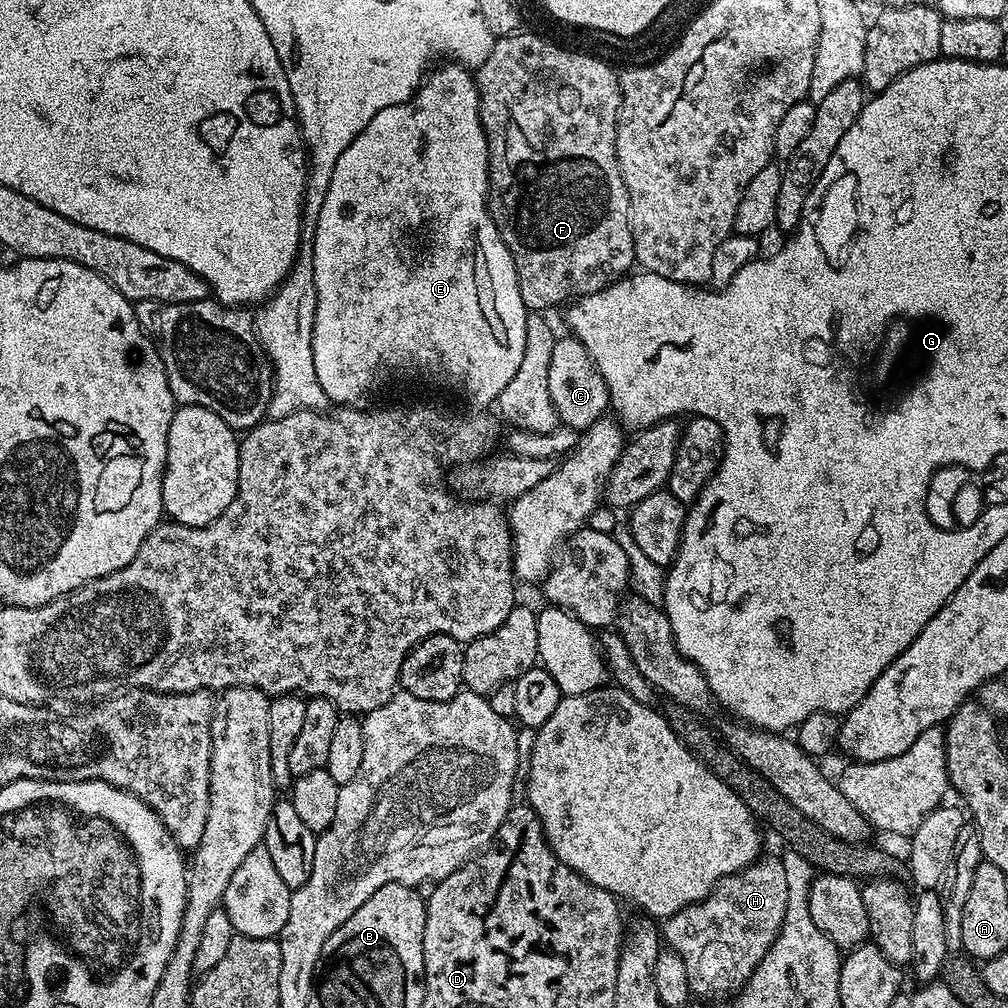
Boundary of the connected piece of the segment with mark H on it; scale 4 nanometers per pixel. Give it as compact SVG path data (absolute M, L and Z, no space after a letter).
M761 855L741 872L730 874L719 880L706 898L678 910L667 917L662 924L662 940L671 951L678 953L686 962L686 978L692 987L692 996L705 996L716 1000L719 996L735 997L736 993L748 983L754 970L764 956L772 949L772 943L780 934L780 927L786 918L786 870L779 855Z

